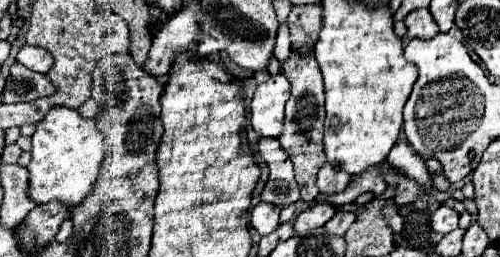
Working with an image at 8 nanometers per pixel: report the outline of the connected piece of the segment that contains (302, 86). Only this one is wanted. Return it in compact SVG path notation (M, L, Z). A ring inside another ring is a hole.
M293 51L281 67L283 67L283 75L291 81L291 99L287 101L283 135L279 141L295 165L295 179L301 189L301 199L315 201L319 195L319 189L315 185L317 173L327 163L323 149L323 121L325 121L323 77L313 57L313 51Z

